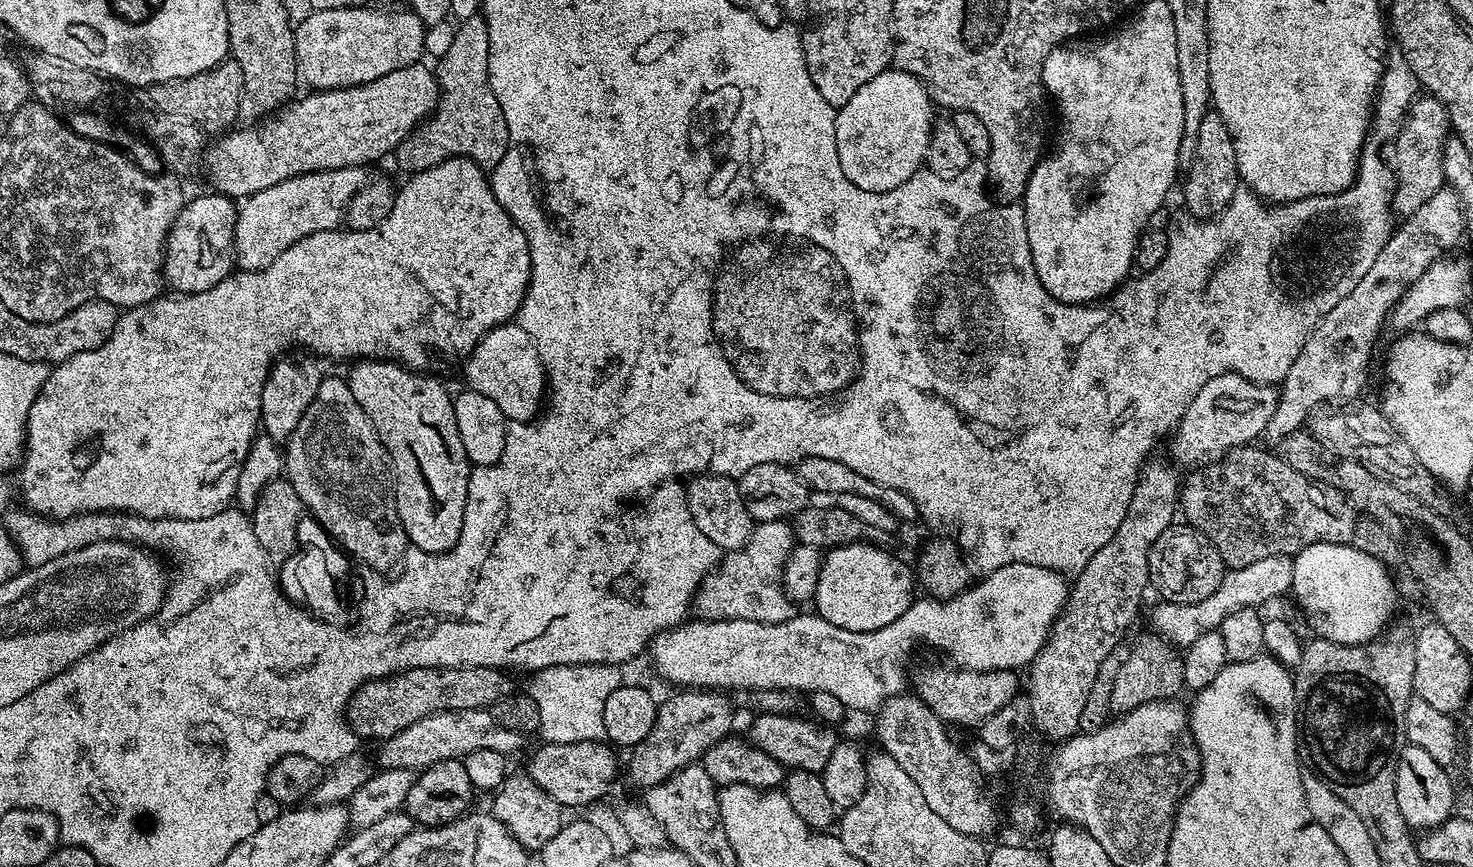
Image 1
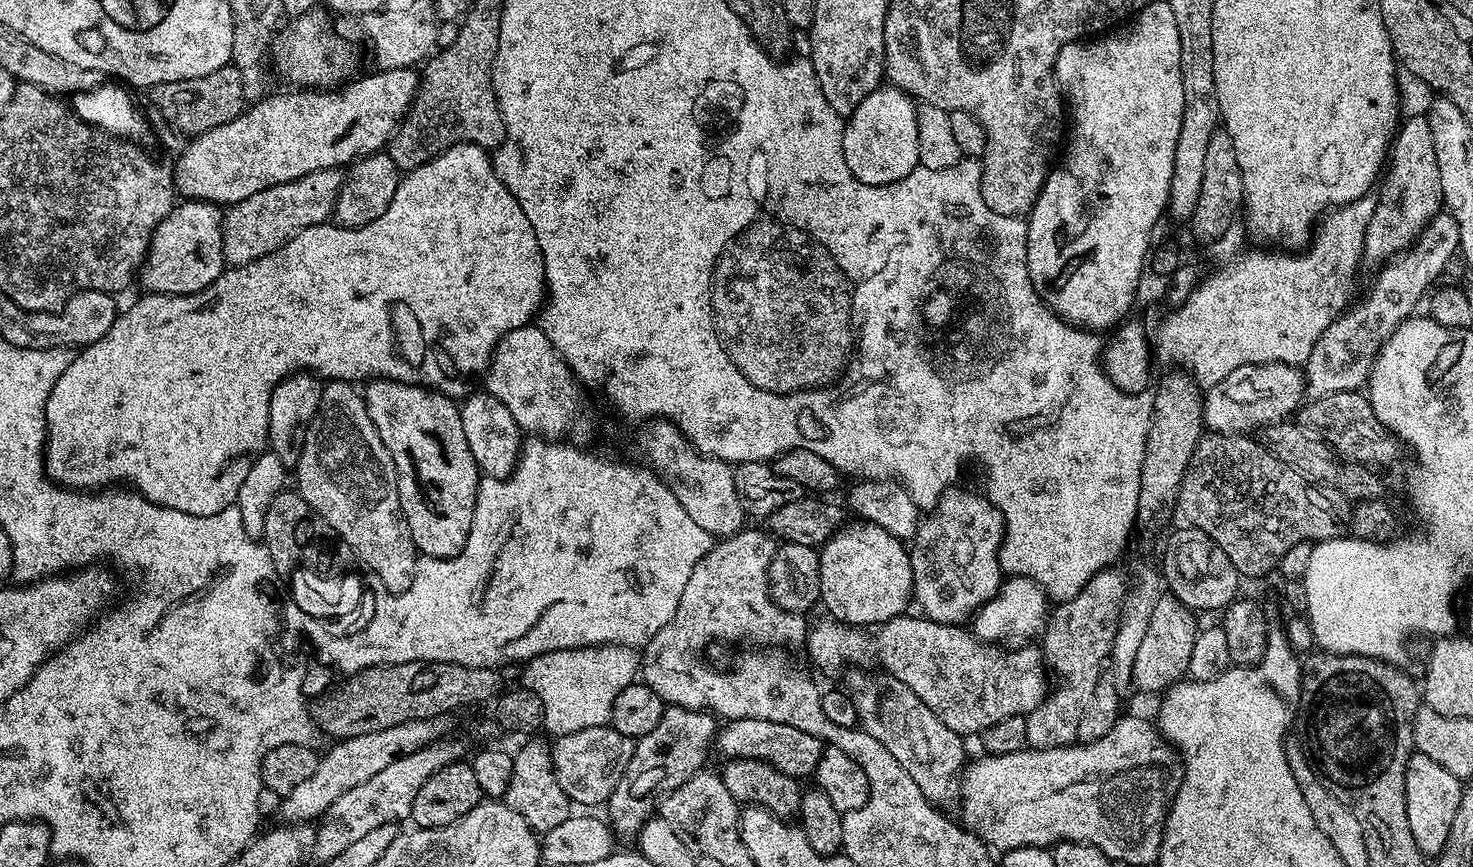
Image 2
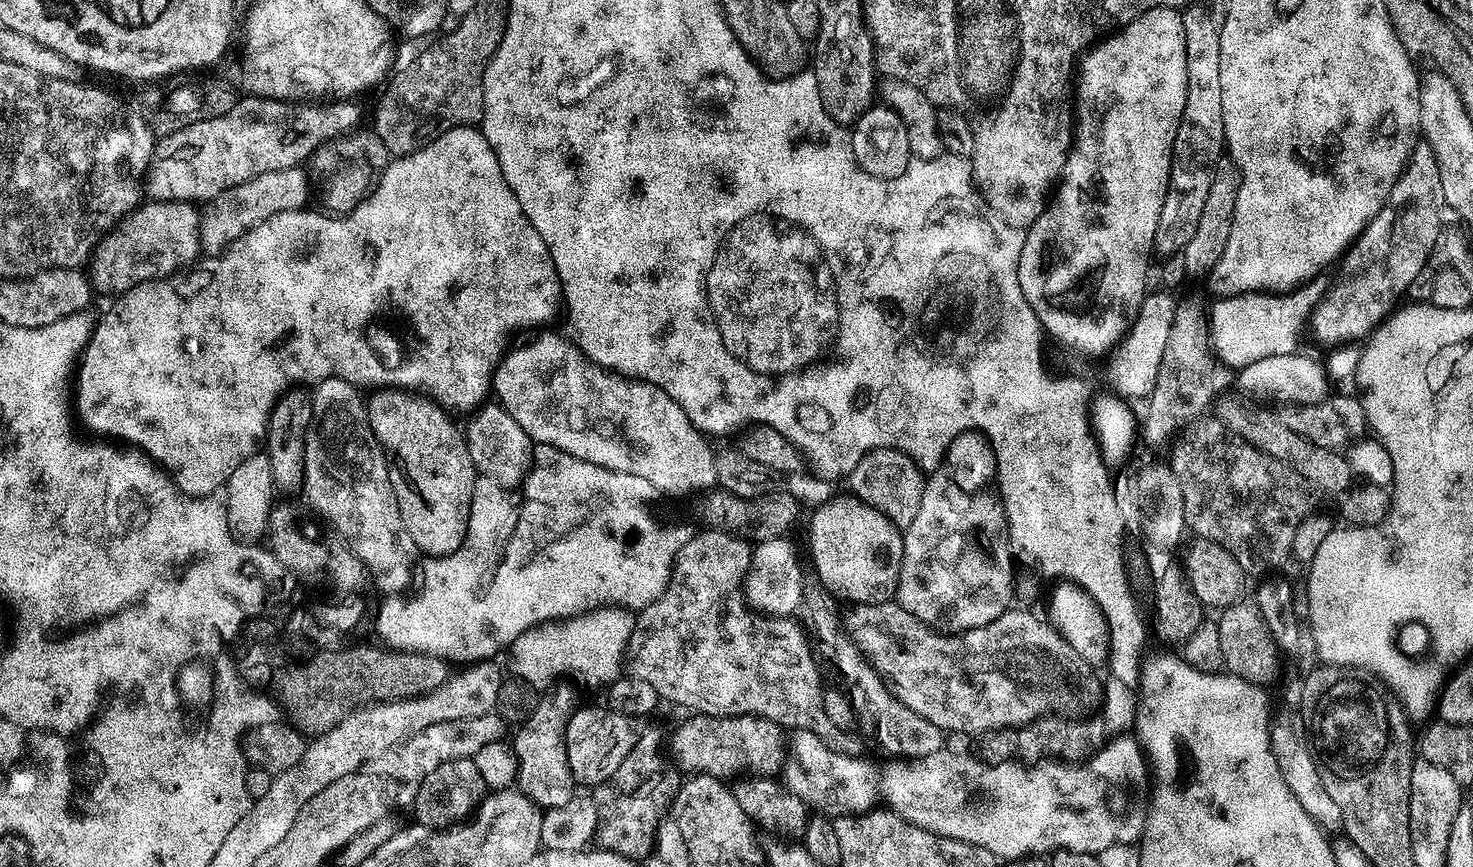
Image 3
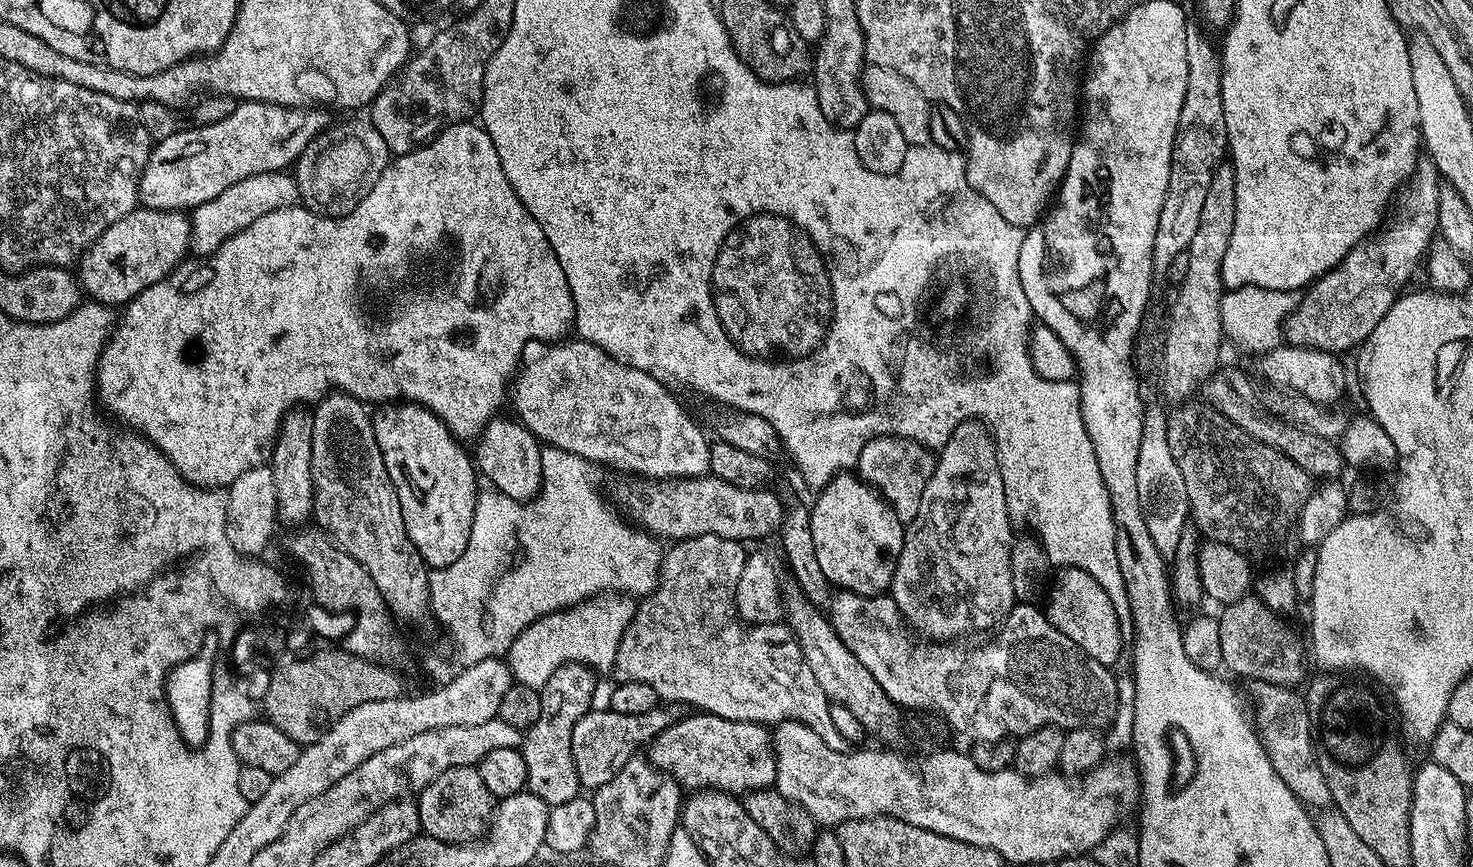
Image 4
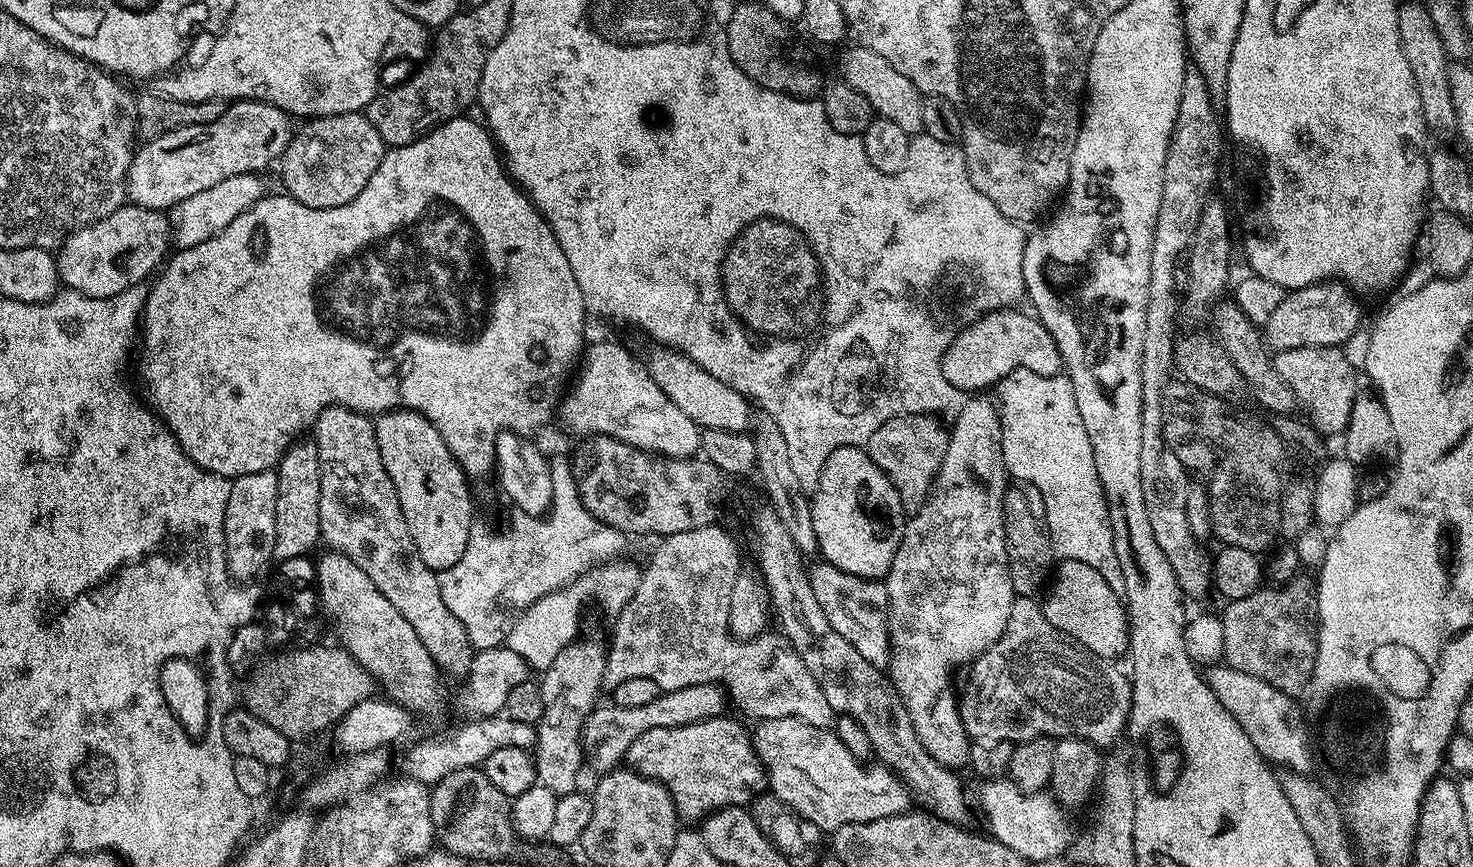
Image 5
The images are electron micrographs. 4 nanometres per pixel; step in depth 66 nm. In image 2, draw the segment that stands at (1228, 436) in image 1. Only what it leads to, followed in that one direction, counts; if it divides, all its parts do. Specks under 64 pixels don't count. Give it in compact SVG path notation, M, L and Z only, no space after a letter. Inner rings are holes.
M1243 364L1238 366L1238 370L1230 370L1230 374L1226 374L1226 378L1222 378L1218 383L1211 385L1203 393L1203 427L1209 433L1252 434L1255 433L1255 428L1263 430L1269 424L1279 424L1285 418L1291 417L1301 407L1305 396L1304 374L1299 367L1290 364Z

